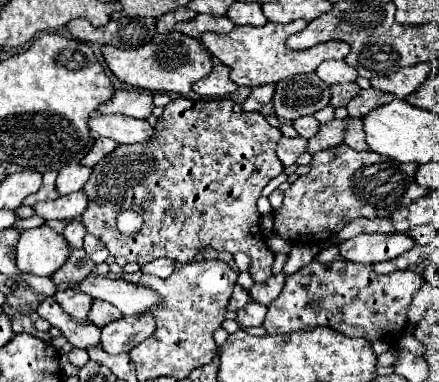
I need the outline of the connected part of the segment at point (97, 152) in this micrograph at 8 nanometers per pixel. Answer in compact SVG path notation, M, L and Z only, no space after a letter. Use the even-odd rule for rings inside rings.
M96 138L96 144L92 146L92 150L86 154L86 158L82 160L84 166L96 166L100 160L104 160L104 156L108 156L114 148L118 146L116 140L110 140L110 138Z

